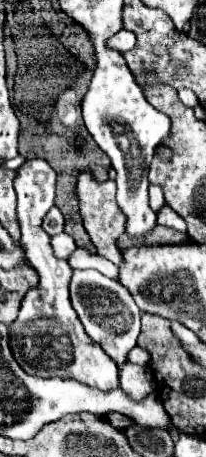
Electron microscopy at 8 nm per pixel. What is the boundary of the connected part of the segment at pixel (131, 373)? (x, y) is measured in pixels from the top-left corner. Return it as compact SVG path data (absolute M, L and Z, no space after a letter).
M134 363L122 365L120 367L120 389L126 391L130 399L140 401L156 389L154 375L150 373L150 369L134 365Z

